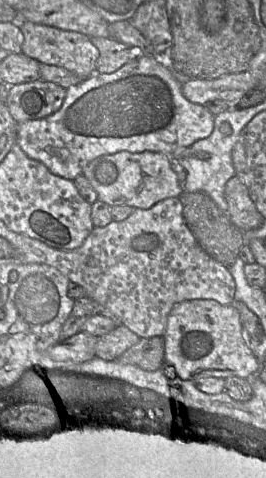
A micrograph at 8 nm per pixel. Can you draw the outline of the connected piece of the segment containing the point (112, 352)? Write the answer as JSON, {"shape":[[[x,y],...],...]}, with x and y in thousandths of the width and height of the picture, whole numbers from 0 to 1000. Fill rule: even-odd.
{"shape":[[[444,680],[417,695],[368,705],[357,745],[395,755],[444,751],[526,705],[466,680]]]}

